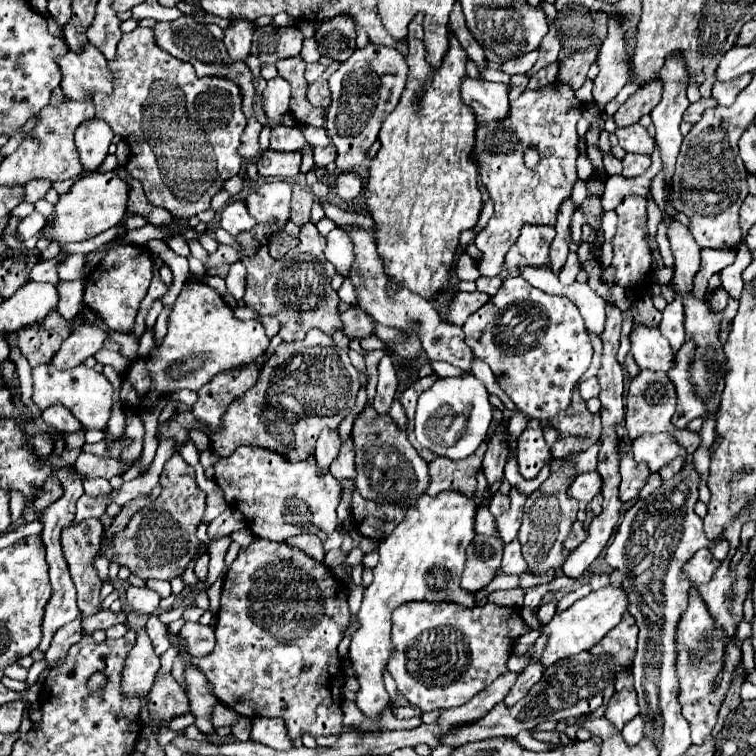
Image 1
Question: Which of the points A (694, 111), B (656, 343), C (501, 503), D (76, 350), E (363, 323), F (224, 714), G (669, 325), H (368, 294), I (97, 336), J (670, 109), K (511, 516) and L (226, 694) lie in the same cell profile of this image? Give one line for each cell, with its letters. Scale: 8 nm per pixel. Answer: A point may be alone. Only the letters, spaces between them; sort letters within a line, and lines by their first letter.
A
B
C
D I
E
F
G
H
J
K
L

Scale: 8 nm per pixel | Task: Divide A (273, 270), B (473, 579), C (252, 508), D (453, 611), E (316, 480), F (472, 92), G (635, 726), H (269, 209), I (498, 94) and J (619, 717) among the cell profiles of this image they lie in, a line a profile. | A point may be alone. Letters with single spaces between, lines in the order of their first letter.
A
B
C E
D
F I
G
H
J

